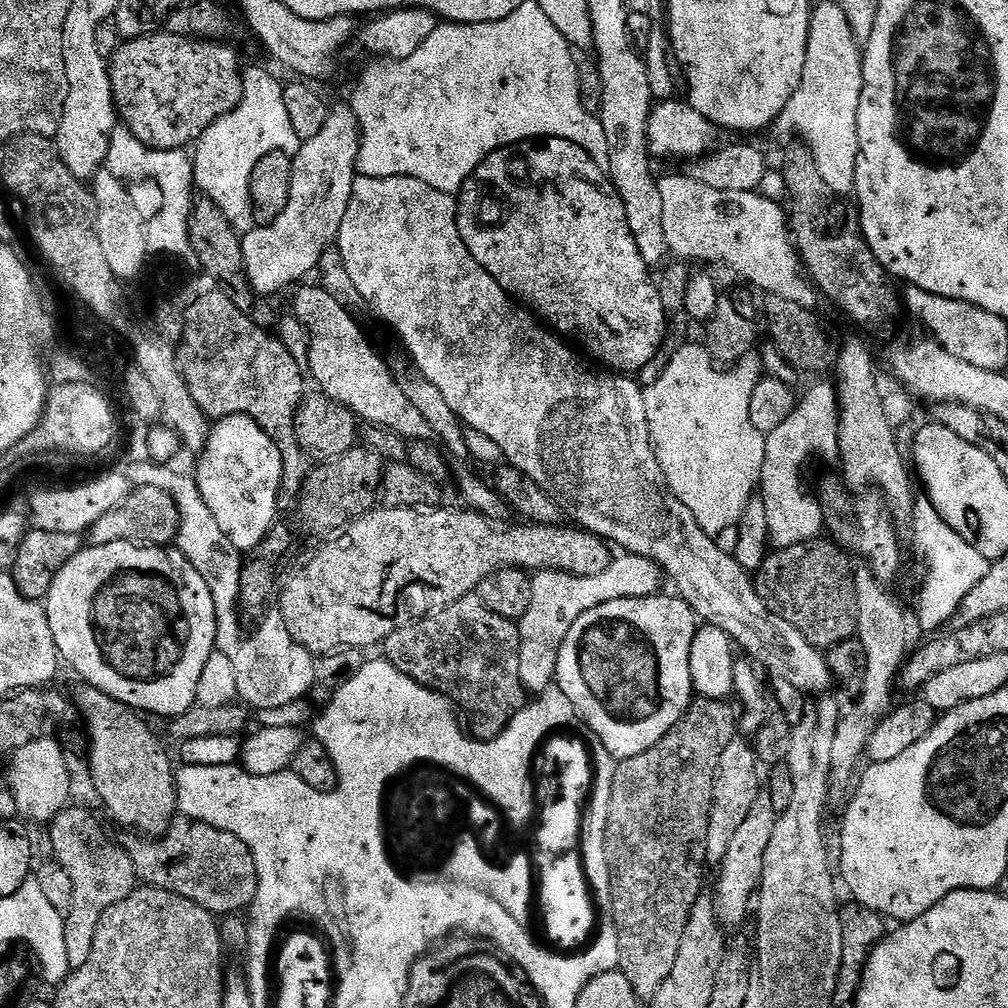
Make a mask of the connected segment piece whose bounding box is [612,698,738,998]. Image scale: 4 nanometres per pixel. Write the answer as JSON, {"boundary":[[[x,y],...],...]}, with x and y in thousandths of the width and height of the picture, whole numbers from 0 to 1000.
{"boundary":[[[690,692],[684,698],[679,713],[667,723],[657,736],[653,736],[645,744],[633,748],[629,752],[618,755],[613,762],[614,790],[613,805],[609,810],[609,817],[615,820],[615,830],[609,833],[609,876],[607,879],[607,901],[611,905],[611,916],[615,919],[616,935],[615,946],[617,949],[617,962],[623,967],[627,974],[627,980],[631,987],[636,990],[646,990],[651,987],[652,982],[661,974],[661,970],[667,968],[669,954],[673,954],[673,942],[677,938],[677,927],[681,927],[681,919],[687,910],[687,904],[691,895],[696,891],[694,885],[698,881],[698,864],[702,861],[702,824],[706,821],[708,807],[702,802],[703,791],[706,785],[706,770],[712,767],[711,755],[716,754],[716,748],[720,741],[729,737],[732,731],[730,725],[730,706],[731,703],[725,702],[721,693],[706,694]]]}

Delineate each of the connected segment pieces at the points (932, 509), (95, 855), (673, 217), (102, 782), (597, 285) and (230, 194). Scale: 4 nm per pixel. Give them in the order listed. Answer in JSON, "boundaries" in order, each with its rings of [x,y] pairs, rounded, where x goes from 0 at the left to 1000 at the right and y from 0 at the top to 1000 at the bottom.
{"boundaries":[[[[915,494],[910,497],[909,514],[911,534],[921,560],[921,571],[913,587],[909,608],[914,626],[921,628],[947,612],[961,587],[978,573],[984,558],[938,517],[924,496]]],[[[75,801],[64,802],[50,817],[56,845],[63,849],[60,851],[63,860],[70,866],[70,874],[73,875],[74,881],[70,908],[65,913],[65,938],[68,942],[68,956],[73,962],[85,958],[85,954],[91,952],[92,935],[102,907],[129,890],[139,873],[130,846],[124,840],[114,841],[111,838],[102,815],[89,803]]],[[[689,174],[687,175],[654,176],[657,192],[657,224],[661,228],[664,251],[668,255],[671,253],[670,257],[675,260],[707,258],[710,262],[719,262],[720,265],[727,266],[740,281],[763,290],[766,296],[783,298],[792,304],[805,307],[811,287],[792,249],[779,203],[773,198],[765,198],[754,193],[753,189],[708,188],[708,185],[698,182]]],[[[90,681],[80,682],[80,687],[73,690],[73,697],[78,705],[87,712],[86,729],[89,731],[89,753],[91,752],[91,770],[95,773],[95,782],[103,793],[105,801],[119,817],[127,821],[136,821],[136,826],[147,831],[158,831],[171,820],[177,810],[175,795],[176,759],[171,759],[159,730],[146,718],[144,711],[135,703],[119,698],[106,690],[101,685]]],[[[546,136],[544,138],[521,139],[519,142],[509,143],[507,146],[496,147],[492,151],[486,152],[459,186],[458,193],[454,198],[454,209],[456,231],[469,256],[498,283],[501,290],[507,292],[513,299],[526,304],[527,309],[534,312],[535,316],[545,326],[551,327],[557,334],[566,335],[568,338],[576,337],[588,349],[586,352],[596,362],[615,371],[634,370],[642,361],[648,360],[652,356],[650,353],[654,351],[655,344],[659,341],[659,328],[663,325],[664,311],[659,304],[659,295],[652,279],[650,282],[646,272],[643,271],[646,270],[645,264],[635,251],[633,240],[621,214],[619,198],[611,189],[611,184],[605,178],[604,172],[596,167],[577,145],[571,144],[569,140]]],[[[258,67],[245,68],[242,71],[242,97],[237,106],[228,113],[216,117],[216,121],[212,121],[208,129],[199,133],[192,144],[193,186],[205,197],[217,204],[227,218],[237,220],[241,214],[245,215],[250,209],[250,178],[256,163],[266,153],[273,151],[293,153],[298,150],[299,142],[298,134],[292,129],[292,121],[288,117],[288,109],[282,96],[280,83],[277,83],[268,72],[261,71]]]]}

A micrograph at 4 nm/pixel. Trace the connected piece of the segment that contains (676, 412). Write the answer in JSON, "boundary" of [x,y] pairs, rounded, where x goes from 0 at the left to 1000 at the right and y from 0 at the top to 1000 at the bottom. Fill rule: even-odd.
{"boundary":[[[683,341],[673,346],[663,366],[660,369],[658,366],[640,388],[639,398],[643,408],[643,422],[647,428],[647,441],[651,444],[651,452],[655,455],[663,481],[688,510],[688,514],[692,514],[696,526],[710,534],[713,528],[721,524],[729,525],[733,521],[751,491],[756,480],[762,438],[759,430],[748,423],[744,409],[750,383],[756,376],[755,358],[738,355],[731,360],[734,361],[731,365],[717,369],[706,358],[707,350],[703,349],[694,341]]]}

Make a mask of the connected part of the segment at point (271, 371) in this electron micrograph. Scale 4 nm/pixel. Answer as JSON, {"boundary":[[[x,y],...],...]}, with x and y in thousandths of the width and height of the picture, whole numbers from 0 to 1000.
{"boundary":[[[203,289],[196,300],[184,310],[181,347],[188,352],[190,359],[188,368],[184,371],[186,392],[190,393],[193,404],[199,405],[208,415],[247,413],[271,431],[279,431],[285,425],[286,428],[293,426],[294,413],[304,396],[302,369],[294,358],[294,349],[283,342],[277,332],[271,331],[265,324],[254,322],[249,313],[237,306],[225,289],[220,289]]]}

